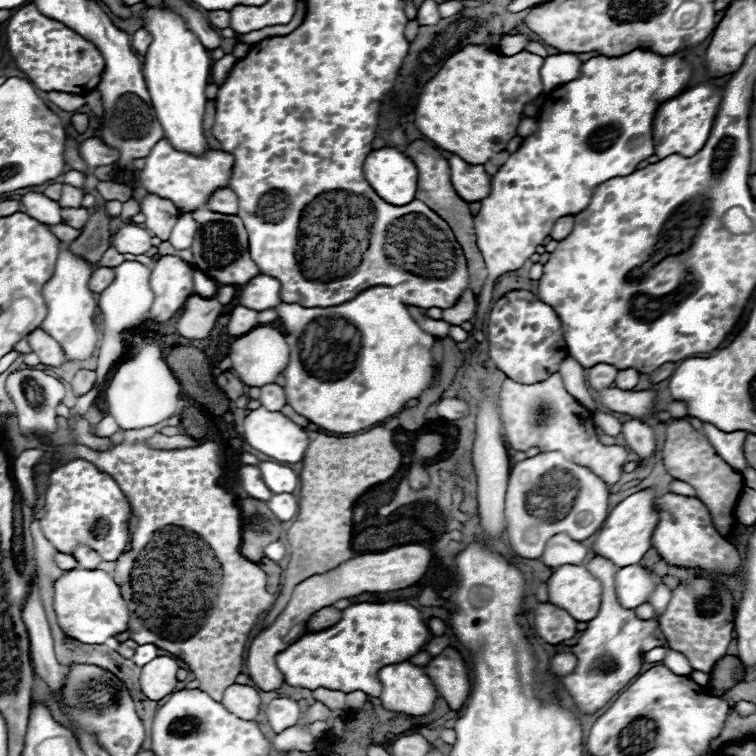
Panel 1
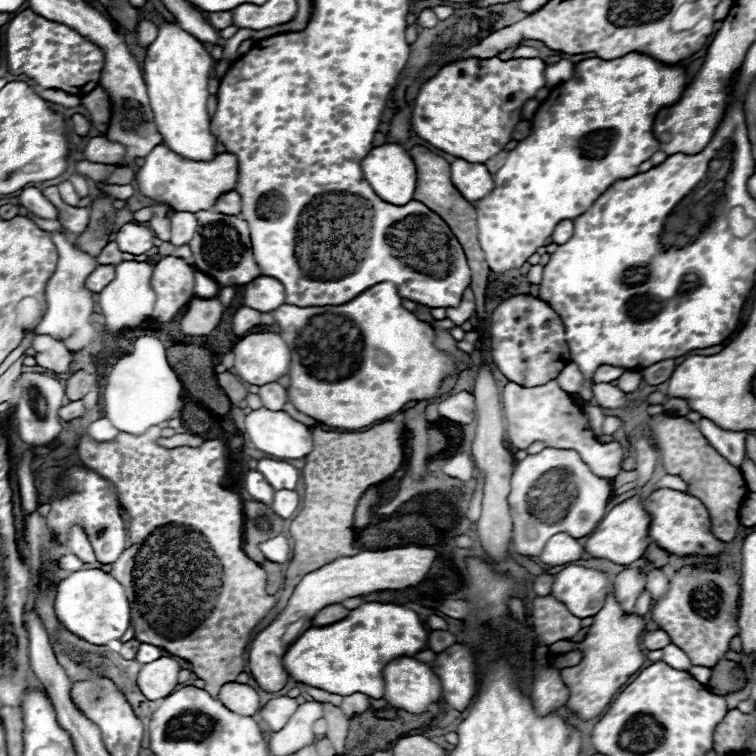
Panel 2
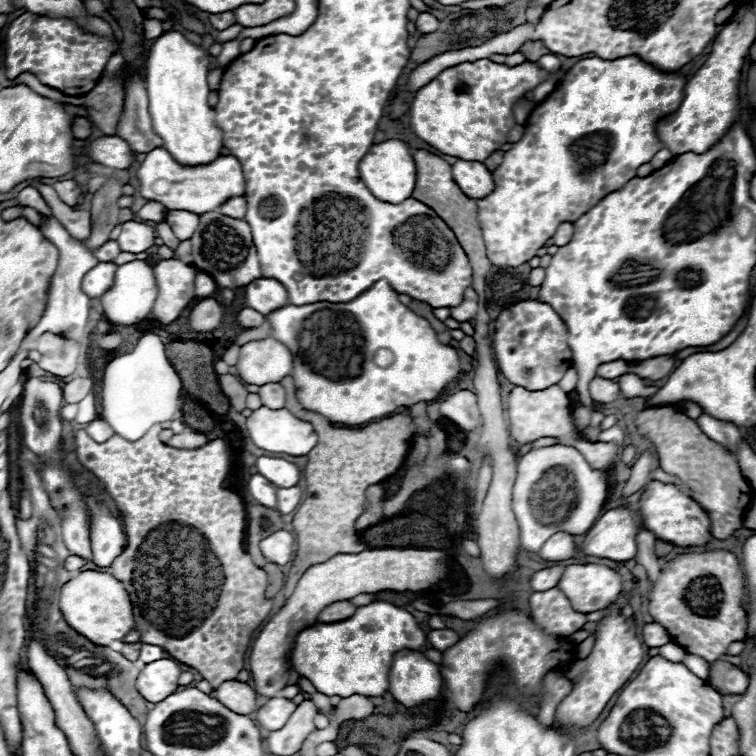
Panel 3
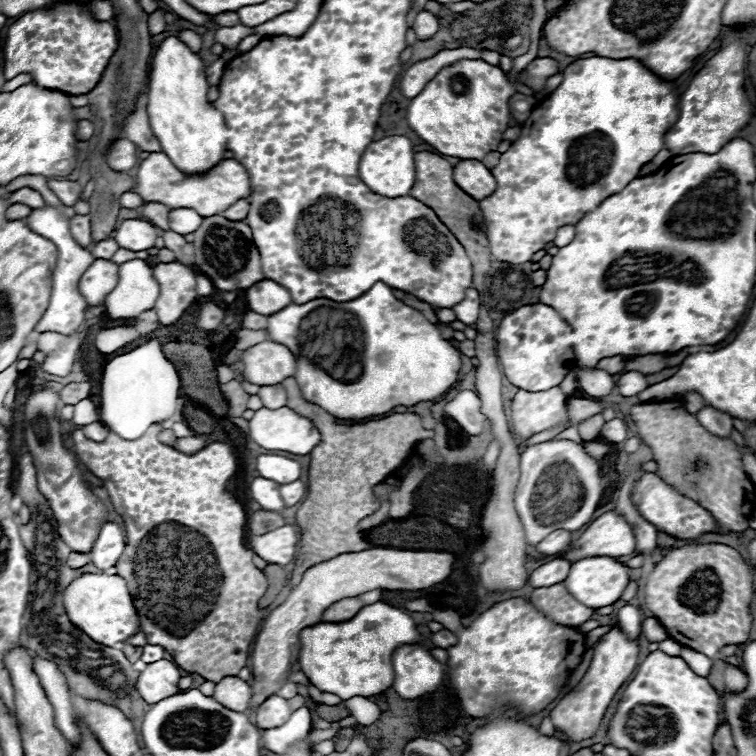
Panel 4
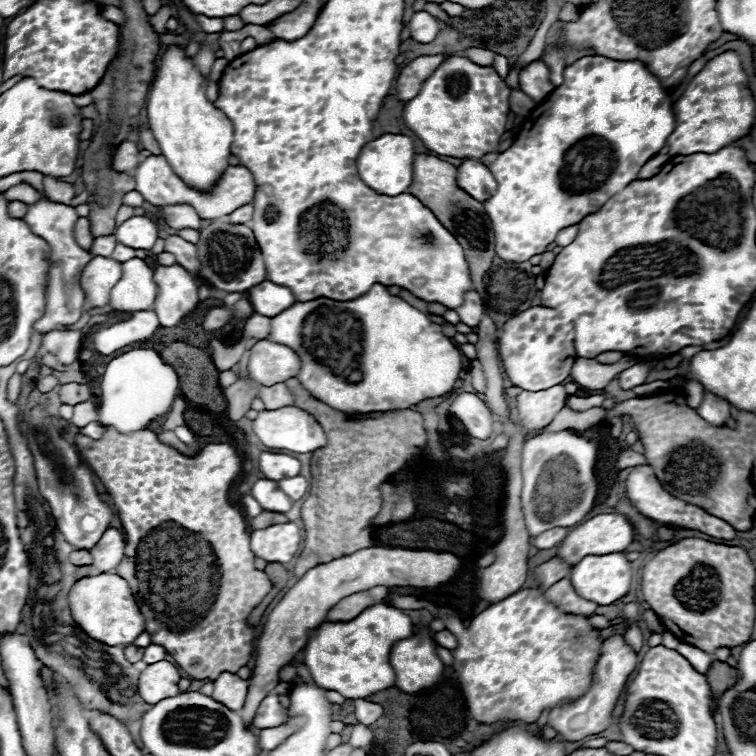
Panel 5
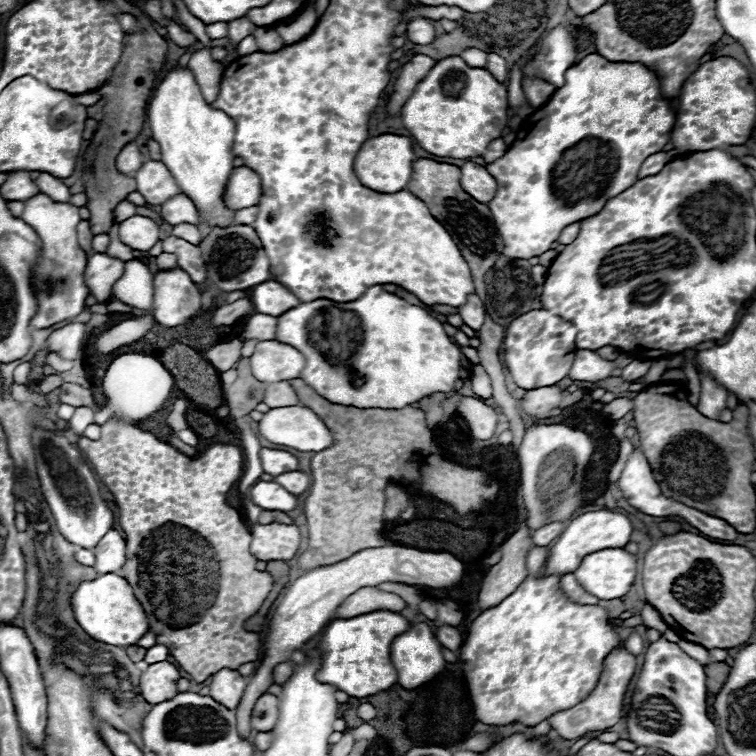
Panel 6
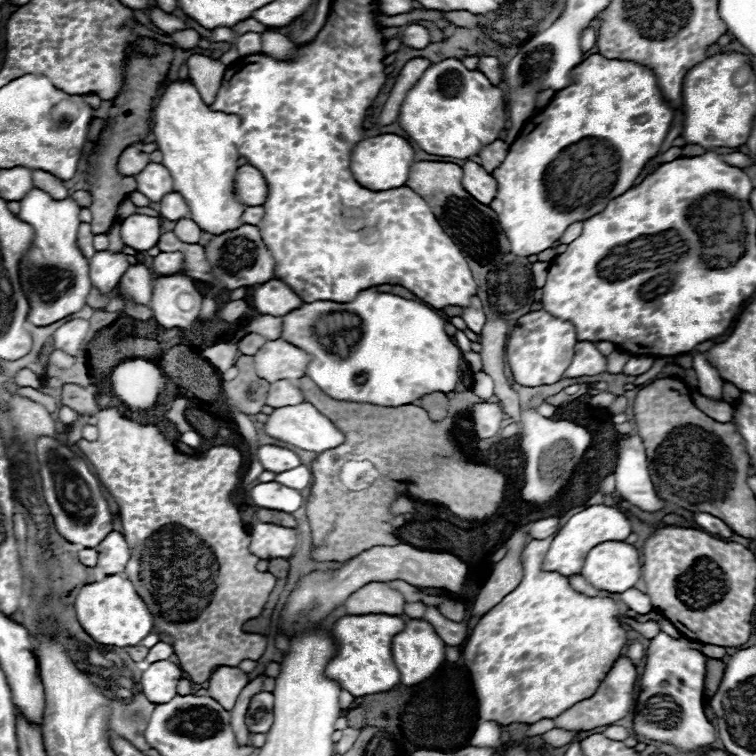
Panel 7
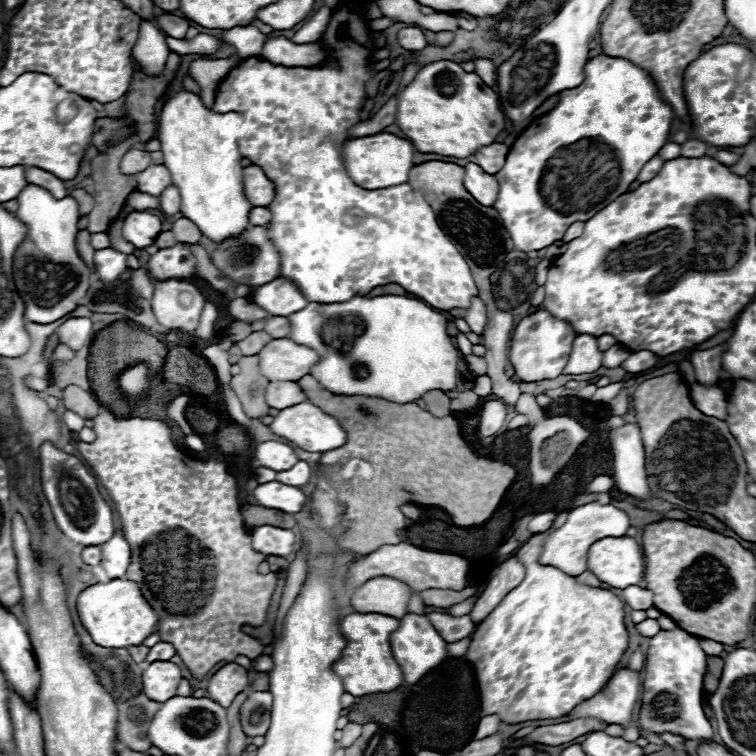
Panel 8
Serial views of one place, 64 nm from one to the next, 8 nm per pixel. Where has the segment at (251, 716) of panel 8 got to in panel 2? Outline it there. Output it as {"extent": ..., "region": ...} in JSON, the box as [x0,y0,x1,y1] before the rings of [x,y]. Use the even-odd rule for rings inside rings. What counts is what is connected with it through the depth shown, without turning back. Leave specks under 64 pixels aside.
{"extent":[260,696,298,732],"region":[[[282,696],[282,698],[272,698],[262,710],[260,710],[260,716],[262,720],[266,722],[266,726],[272,730],[272,732],[278,732],[286,726],[286,722],[290,720],[290,716],[296,712],[298,708],[298,702],[294,698],[288,698],[288,696]]]}

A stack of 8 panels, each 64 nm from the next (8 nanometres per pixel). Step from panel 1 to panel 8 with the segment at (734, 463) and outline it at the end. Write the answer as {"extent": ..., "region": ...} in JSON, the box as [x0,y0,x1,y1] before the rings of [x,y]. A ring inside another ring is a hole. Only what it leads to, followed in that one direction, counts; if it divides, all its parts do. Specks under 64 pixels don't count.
{"extent":[692,344,724,384],"region":[[[724,344],[714,346],[710,350],[696,350],[692,352],[692,366],[696,372],[696,380],[700,384],[716,384],[718,382],[718,370],[722,362],[722,348]]]}

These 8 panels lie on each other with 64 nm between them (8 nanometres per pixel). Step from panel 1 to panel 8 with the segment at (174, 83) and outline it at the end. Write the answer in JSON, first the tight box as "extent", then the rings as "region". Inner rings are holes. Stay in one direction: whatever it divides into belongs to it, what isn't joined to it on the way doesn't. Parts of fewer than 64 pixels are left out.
{"extent":[158,92,254,244],"region":[[[178,92],[170,98],[158,118],[158,140],[162,142],[164,166],[172,176],[172,184],[180,190],[182,216],[192,220],[202,236],[220,244],[226,238],[240,236],[250,228],[248,216],[254,208],[244,194],[242,154],[236,144],[236,130],[242,116],[236,112],[216,114],[208,110],[192,92]]]}

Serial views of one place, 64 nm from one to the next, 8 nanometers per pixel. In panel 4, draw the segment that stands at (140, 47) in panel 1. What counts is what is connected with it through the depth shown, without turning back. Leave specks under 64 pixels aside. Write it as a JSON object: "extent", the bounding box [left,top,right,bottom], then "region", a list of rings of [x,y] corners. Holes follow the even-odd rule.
{"extent":[148,10,166,36],"region":[[[156,10],[154,14],[150,14],[150,18],[148,18],[148,28],[150,28],[150,34],[152,34],[152,36],[164,32],[164,28],[166,28],[164,10]]]}

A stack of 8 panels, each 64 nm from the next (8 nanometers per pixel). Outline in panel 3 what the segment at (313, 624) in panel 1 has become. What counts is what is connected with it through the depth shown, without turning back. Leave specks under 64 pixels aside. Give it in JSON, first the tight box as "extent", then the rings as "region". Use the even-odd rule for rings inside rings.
{"extent":[318,600,356,622],"region":[[[342,600],[342,602],[334,602],[330,606],[326,606],[320,616],[318,616],[318,622],[340,622],[340,620],[346,620],[350,618],[352,614],[356,612],[356,606],[350,602],[350,600]]]}

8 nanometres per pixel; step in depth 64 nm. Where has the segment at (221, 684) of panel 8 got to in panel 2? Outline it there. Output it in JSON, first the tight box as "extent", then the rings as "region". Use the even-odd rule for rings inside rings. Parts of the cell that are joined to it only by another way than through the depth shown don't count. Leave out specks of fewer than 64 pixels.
{"extent":[218,682,260,716],"region":[[[230,682],[220,688],[218,700],[232,712],[240,716],[254,716],[260,710],[260,696],[248,684]]]}

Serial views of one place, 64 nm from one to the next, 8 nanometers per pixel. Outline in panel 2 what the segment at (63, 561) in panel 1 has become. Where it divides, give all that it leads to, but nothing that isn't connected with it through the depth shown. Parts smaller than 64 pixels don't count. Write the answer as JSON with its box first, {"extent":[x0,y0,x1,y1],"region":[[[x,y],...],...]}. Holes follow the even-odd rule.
{"extent":[58,554,82,572],"region":[[[66,554],[64,558],[58,560],[58,566],[64,568],[64,570],[68,570],[68,572],[76,572],[76,570],[82,568],[82,560],[78,560],[74,554]]]}

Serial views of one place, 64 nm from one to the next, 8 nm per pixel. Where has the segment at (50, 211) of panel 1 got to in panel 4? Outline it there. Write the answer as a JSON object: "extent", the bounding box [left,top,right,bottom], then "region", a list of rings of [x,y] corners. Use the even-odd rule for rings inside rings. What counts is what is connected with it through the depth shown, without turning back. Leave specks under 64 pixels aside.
{"extent":[8,188,44,208],"region":[[[20,188],[20,190],[12,192],[10,198],[8,198],[8,202],[10,202],[10,204],[20,202],[20,204],[26,204],[26,206],[30,206],[30,208],[42,208],[42,206],[44,206],[42,196],[40,196],[36,190],[32,190],[32,188]]]}

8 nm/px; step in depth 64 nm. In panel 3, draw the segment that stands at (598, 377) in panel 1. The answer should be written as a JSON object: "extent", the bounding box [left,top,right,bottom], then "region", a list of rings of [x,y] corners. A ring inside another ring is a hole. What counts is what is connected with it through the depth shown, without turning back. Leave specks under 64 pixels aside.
{"extent":[598,360,628,378],"region":[[[614,360],[614,362],[604,362],[598,366],[598,376],[606,376],[606,378],[618,378],[622,374],[628,372],[628,364],[622,360]]]}

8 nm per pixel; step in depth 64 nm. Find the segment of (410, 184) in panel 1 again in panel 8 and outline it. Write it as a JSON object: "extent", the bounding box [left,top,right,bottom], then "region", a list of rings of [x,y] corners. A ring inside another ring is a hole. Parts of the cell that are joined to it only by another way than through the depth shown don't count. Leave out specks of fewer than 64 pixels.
{"extent":[342,132,414,190],"region":[[[386,132],[364,136],[364,138],[352,138],[342,144],[342,162],[348,176],[352,178],[354,184],[366,190],[390,188],[408,182],[408,172],[414,166],[412,154],[414,154],[414,146],[408,140]]]}

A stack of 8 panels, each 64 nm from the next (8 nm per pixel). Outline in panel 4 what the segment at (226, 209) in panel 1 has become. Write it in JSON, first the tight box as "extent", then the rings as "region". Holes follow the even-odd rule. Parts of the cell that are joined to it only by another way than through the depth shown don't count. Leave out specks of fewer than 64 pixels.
{"extent":[222,200,250,222],"region":[[[238,200],[234,206],[230,206],[226,212],[222,212],[222,216],[228,220],[234,220],[234,222],[240,222],[240,220],[246,220],[248,212],[250,212],[250,202]]]}

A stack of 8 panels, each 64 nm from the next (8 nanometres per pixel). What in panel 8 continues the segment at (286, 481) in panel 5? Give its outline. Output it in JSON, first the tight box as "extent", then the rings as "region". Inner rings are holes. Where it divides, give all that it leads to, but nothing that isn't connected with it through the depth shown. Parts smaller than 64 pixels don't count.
{"extent":[276,460,312,488],"region":[[[304,460],[294,464],[290,470],[276,472],[276,480],[282,480],[282,484],[294,484],[296,488],[308,484],[310,478],[312,478],[312,468]]]}

